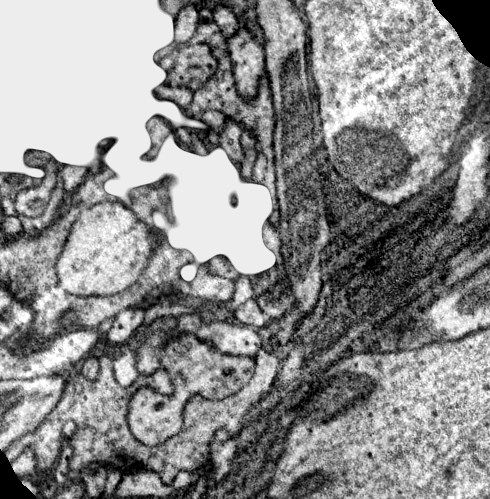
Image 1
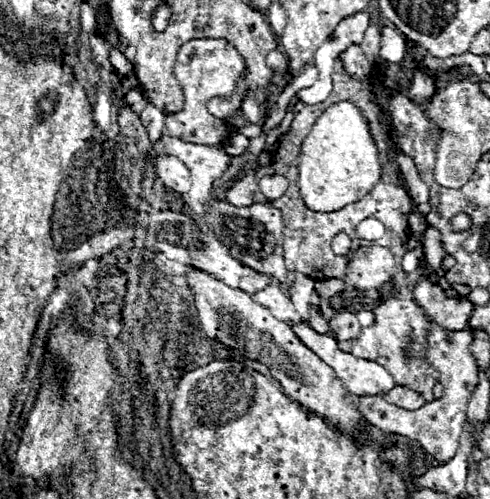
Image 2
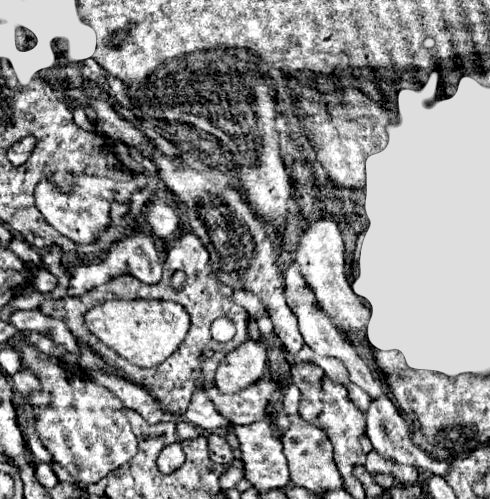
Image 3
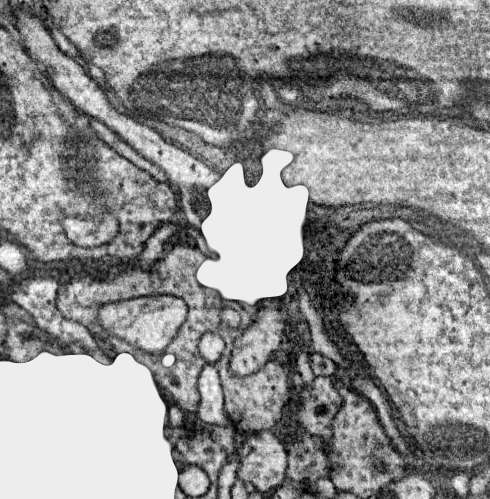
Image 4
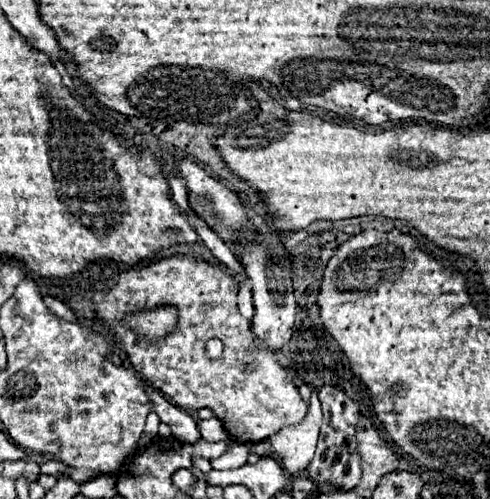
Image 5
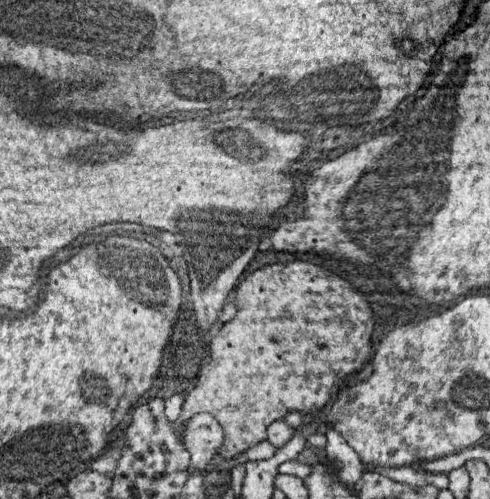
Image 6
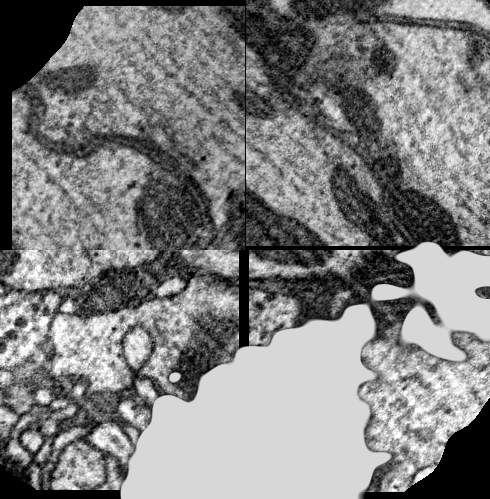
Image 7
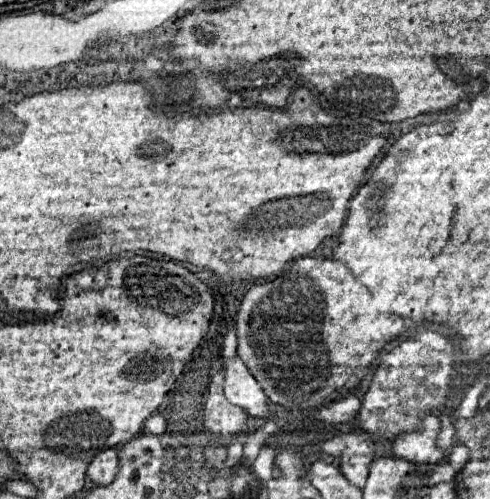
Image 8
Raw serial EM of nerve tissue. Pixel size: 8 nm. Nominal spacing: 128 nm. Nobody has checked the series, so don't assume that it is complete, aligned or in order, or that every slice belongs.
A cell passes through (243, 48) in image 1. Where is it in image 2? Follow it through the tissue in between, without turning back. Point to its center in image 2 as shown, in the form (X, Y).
(360, 375)

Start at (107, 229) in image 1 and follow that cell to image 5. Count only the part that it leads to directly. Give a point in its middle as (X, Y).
(153, 325)

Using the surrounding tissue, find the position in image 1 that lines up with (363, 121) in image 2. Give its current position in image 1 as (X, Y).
(71, 258)

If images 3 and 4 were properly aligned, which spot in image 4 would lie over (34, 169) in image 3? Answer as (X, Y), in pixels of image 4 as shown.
(43, 169)

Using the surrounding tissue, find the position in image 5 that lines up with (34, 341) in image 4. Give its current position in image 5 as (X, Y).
(40, 339)

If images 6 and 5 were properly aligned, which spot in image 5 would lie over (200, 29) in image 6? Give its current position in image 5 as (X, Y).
(296, 19)

